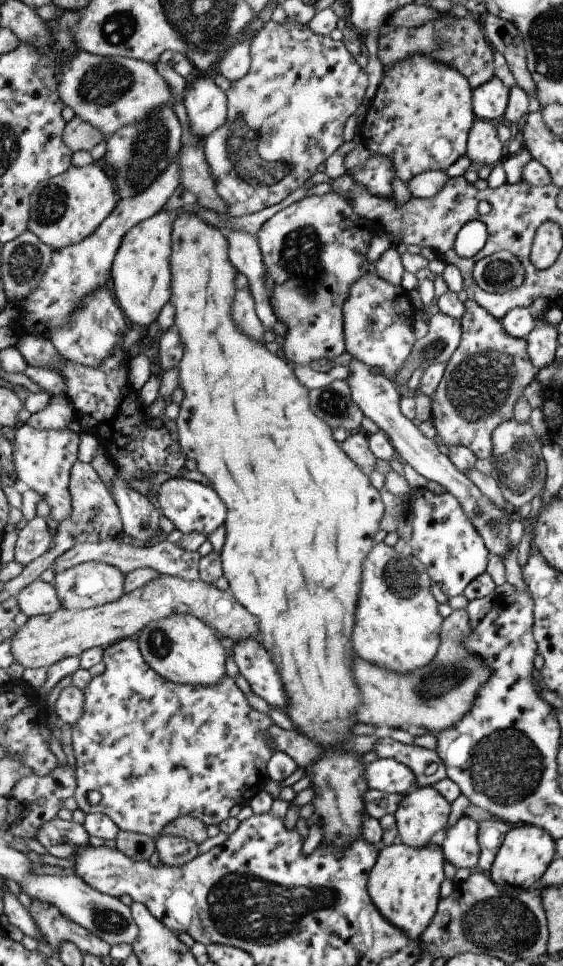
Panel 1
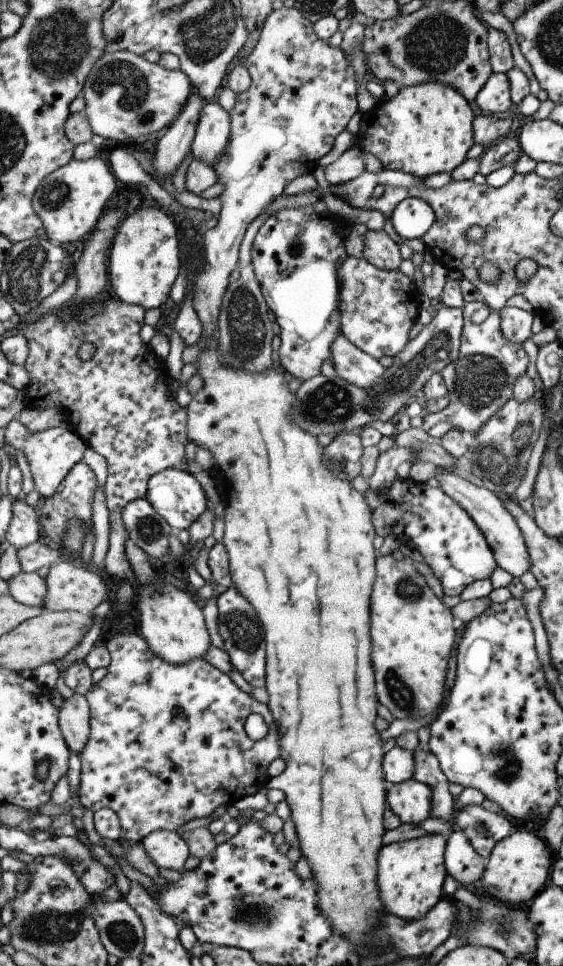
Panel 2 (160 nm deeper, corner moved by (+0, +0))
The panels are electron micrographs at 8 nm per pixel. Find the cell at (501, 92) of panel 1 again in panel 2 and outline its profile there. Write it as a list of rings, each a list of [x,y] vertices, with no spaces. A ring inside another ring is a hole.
[[[493,73],[488,84],[481,89],[474,102],[479,110],[485,110],[489,114],[508,112],[511,106],[515,106],[512,99],[512,82],[508,73]]]

